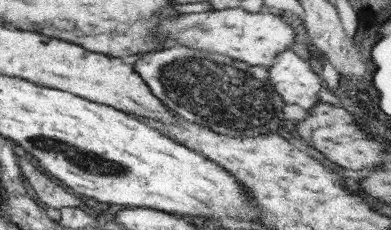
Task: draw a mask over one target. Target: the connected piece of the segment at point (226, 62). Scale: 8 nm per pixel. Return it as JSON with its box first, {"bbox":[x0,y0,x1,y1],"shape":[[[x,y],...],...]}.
{"bbox":[133,47,285,137],"shape":[[[171,47],[146,53],[133,68],[168,110],[214,132],[252,137],[276,133],[285,124],[282,114],[285,104],[269,83],[266,67],[190,48]]]}

